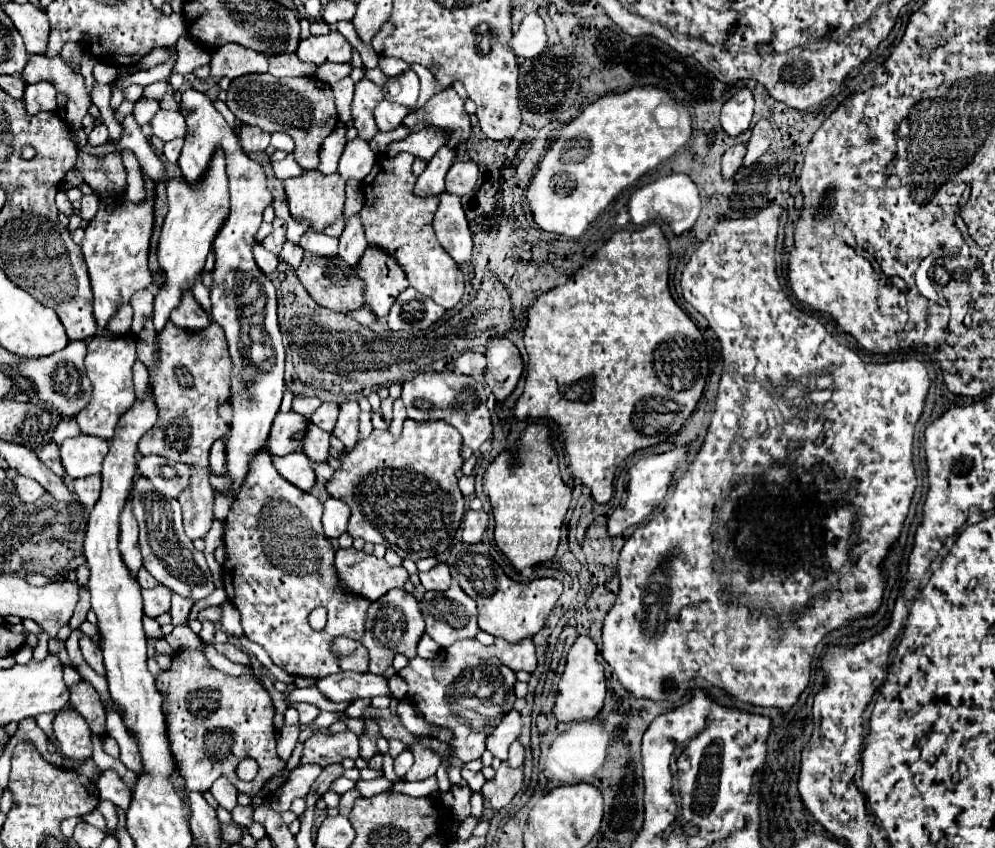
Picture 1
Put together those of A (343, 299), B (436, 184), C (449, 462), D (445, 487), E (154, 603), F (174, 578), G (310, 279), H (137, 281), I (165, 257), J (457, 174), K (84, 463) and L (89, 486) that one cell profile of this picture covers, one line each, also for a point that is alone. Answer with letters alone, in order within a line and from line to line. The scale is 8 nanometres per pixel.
A G
B
C D
E
F
H
I
J
K
L

